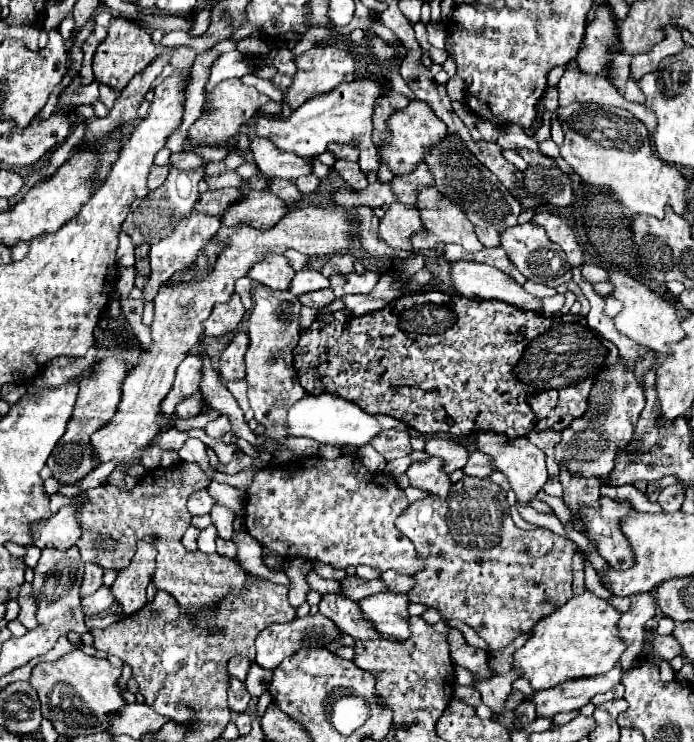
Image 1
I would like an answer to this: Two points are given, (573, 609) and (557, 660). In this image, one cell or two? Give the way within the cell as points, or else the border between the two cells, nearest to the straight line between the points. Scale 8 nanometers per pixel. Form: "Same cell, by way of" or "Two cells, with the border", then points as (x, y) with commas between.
Same cell, by way of (554, 636)

